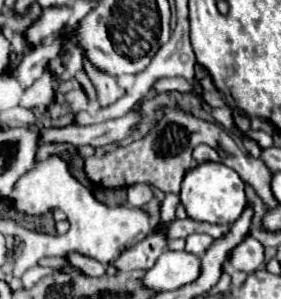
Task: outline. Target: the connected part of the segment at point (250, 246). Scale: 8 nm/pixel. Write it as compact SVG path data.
M247 236L247 240L243 240L239 246L231 250L229 264L235 270L255 272L257 268L263 266L263 246L253 236Z

